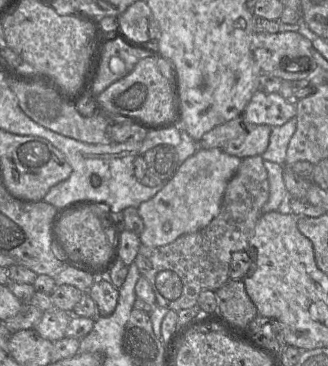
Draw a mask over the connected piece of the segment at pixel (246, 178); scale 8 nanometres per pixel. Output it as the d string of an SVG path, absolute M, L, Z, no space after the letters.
M262 156L244 158L227 184L218 215L205 228L156 248L140 244L134 263L140 275L150 283L157 305L176 312L191 308L198 304L198 296L203 290L216 291L230 279L232 254L248 249L269 191L268 173Z

